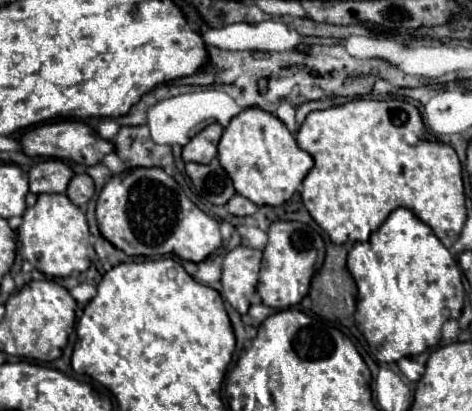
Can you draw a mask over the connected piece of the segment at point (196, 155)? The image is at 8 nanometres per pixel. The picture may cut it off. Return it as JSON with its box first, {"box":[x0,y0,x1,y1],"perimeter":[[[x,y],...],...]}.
{"box":[182,122,222,164],"perimeter":[[[218,122],[206,126],[200,130],[182,150],[184,162],[198,162],[198,164],[210,164],[210,160],[218,154],[218,140],[222,136],[222,126]]]}

